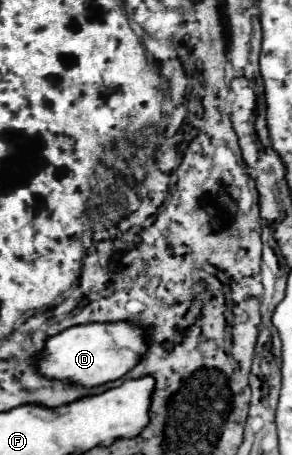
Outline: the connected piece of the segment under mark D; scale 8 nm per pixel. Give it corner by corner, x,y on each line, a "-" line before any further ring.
87,323
69,327
53,337
47,337
39,357
35,359
37,373
49,381
77,383
81,387
99,387
121,379
145,353
145,331
131,323

